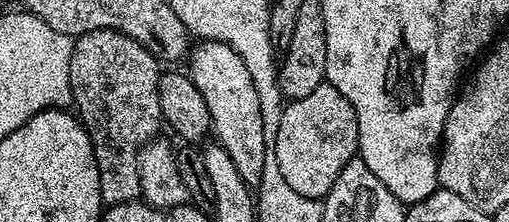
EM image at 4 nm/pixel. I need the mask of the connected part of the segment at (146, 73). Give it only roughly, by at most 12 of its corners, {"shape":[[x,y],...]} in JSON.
{"shape":[[121,31],[73,42],[72,103],[105,204],[141,198],[161,60]]}

